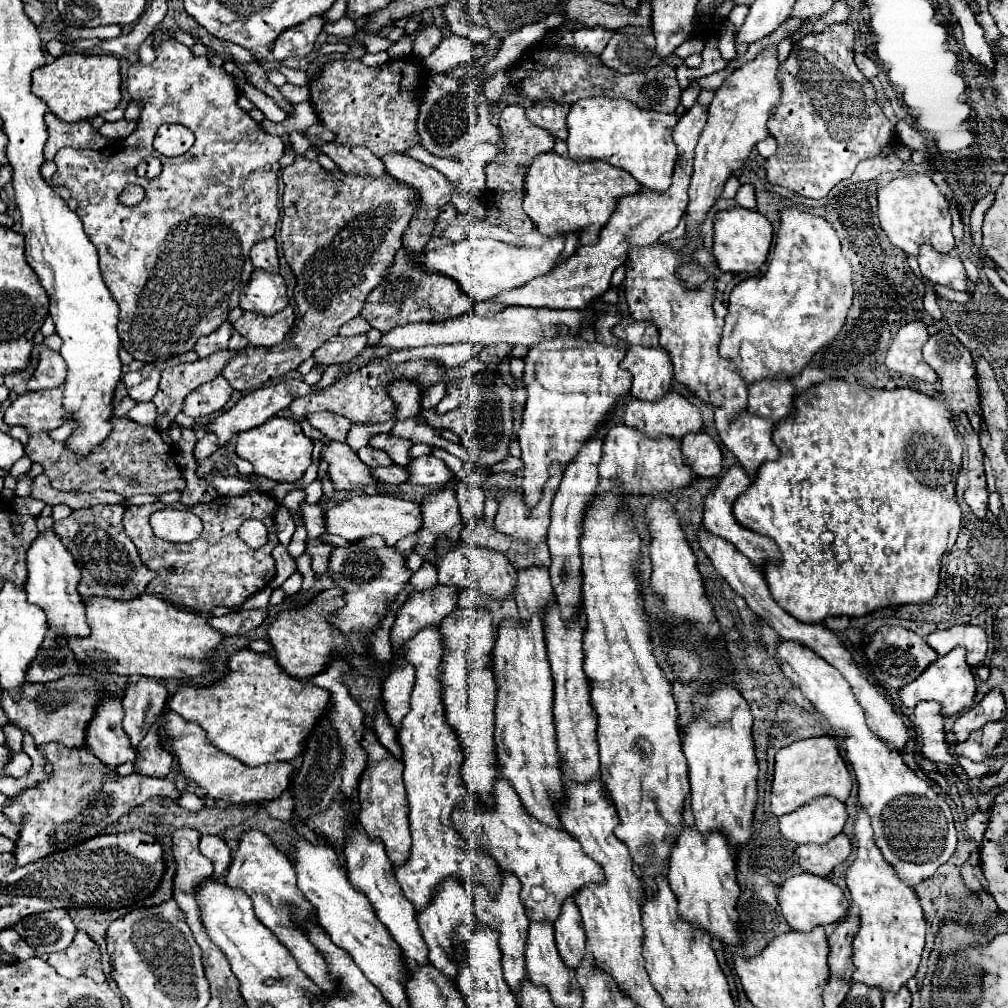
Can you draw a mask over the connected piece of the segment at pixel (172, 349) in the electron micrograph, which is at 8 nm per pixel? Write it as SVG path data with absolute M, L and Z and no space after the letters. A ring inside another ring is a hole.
M166 39L162 41L162 45L158 47L156 51L156 59L154 63L150 65L142 65L140 61L132 63L130 69L128 69L128 93L132 99L142 99L144 101L144 109L142 109L142 115L140 115L140 125L138 129L128 135L126 139L122 141L114 141L112 145L104 147L104 149L98 149L98 151L78 151L78 149L60 149L60 153L56 153L56 165L58 165L58 171L54 173L52 177L52 183L54 185L66 185L70 191L72 191L72 197L78 201L78 209L76 209L76 215L80 217L82 225L84 225L84 231L88 235L88 239L96 245L98 249L98 255L100 255L100 271L102 271L102 277L106 281L106 287L110 289L112 293L112 299L118 303L120 307L120 321L118 321L118 333L120 333L120 343L122 347L138 361L144 361L144 363L164 363L168 361L168 357L174 357L174 355L180 355L180 353L186 353L186 351L192 351L196 341L204 335L210 335L212 331L216 331L216 327L220 327L226 317L228 317L228 311L238 307L238 297L242 293L242 289L248 285L248 279L254 271L252 263L250 263L250 249L254 243L258 243L260 239L268 239L274 235L276 231L276 221L278 221L278 169L280 169L280 163L278 159L282 157L284 153L284 141L282 137L272 137L268 133L264 133L258 123L246 113L242 111L238 105L236 105L236 99L238 99L238 87L234 83L234 77L230 77L222 67L212 67L210 61L206 57L194 57L190 53L190 49L182 43L178 43L176 39ZM162 123L180 123L184 127L188 127L194 137L196 137L196 143L190 151L186 151L184 155L176 157L176 159L170 159L170 157L164 157L160 155L154 147L152 147L152 141L154 141L154 133L158 129L158 125ZM146 157L158 157L162 163L164 163L164 171L158 179L140 179L136 177L134 169L136 165L146 159ZM126 185L142 185L146 189L146 197L142 199L142 203L138 203L136 207L124 207L118 203L118 195L122 193L122 189Z

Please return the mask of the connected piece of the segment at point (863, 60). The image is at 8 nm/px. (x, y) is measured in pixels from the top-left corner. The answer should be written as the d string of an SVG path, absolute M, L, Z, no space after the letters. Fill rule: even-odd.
M856 53L856 65L866 75L866 79L874 79L878 75L876 63L872 59L868 59L866 55L862 55L862 53Z

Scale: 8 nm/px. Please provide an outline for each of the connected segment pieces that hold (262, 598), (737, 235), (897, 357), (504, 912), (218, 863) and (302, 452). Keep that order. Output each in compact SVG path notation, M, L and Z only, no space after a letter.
M270 587L262 589L260 593L254 593L254 595L248 597L248 599L246 599L246 601L241 605L242 610L256 609L256 607L266 607L266 605L268 605L270 595L272 595L272 589L270 589Z
M732 207L718 211L714 215L714 249L712 255L720 271L730 273L756 273L770 251L772 243L772 223L760 215L758 211L750 211L744 207Z
M922 321L902 325L886 353L886 367L900 375L910 375L934 383L938 375L922 359L922 347L928 341L928 337L930 335Z
M502 873L504 881L500 887L500 897L496 897L496 901L492 901L492 897L488 897L486 889L480 889L480 885L476 885L474 891L474 905L476 905L476 915L480 925L486 925L494 931L500 933L500 951L502 951L502 969L504 969L504 979L510 987L510 991L514 993L514 997L520 993L520 985L522 981L526 981L526 963L524 963L524 949L526 949L526 939L528 939L528 917L524 911L524 905L520 901L520 881L514 875Z
M210 835L202 837L200 851L204 857L208 857L212 861L216 877L220 877L228 869L230 859L232 859L232 849L226 845L226 841L222 837L210 837Z
M272 417L258 429L238 433L236 455L250 461L258 475L274 479L278 483L298 481L312 461L312 441L302 433L302 427L294 419Z

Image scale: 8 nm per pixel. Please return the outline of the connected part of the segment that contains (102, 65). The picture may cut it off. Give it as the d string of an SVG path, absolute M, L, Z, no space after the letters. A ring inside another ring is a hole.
M60 55L52 63L32 73L32 93L48 103L48 109L66 123L90 121L92 117L114 109L122 101L120 61L112 55Z

